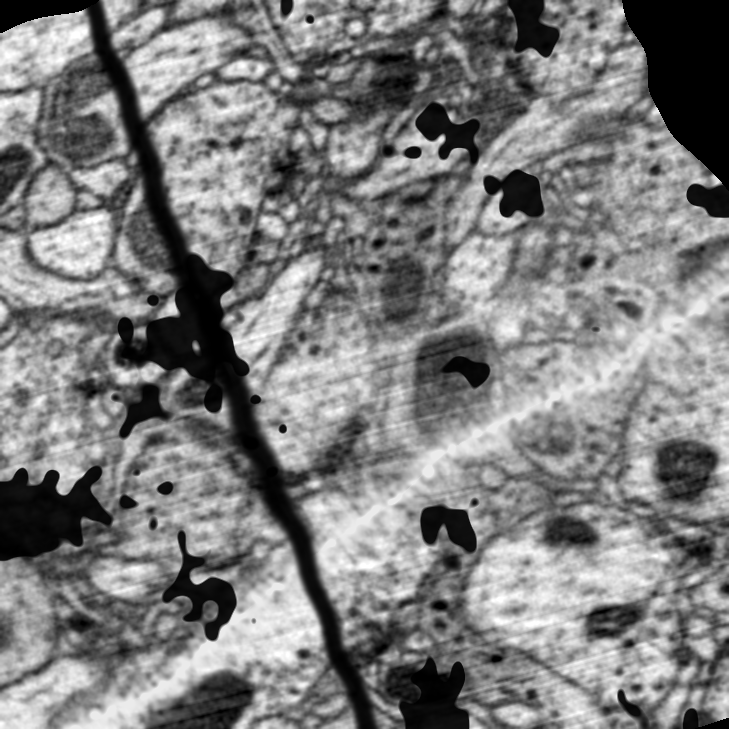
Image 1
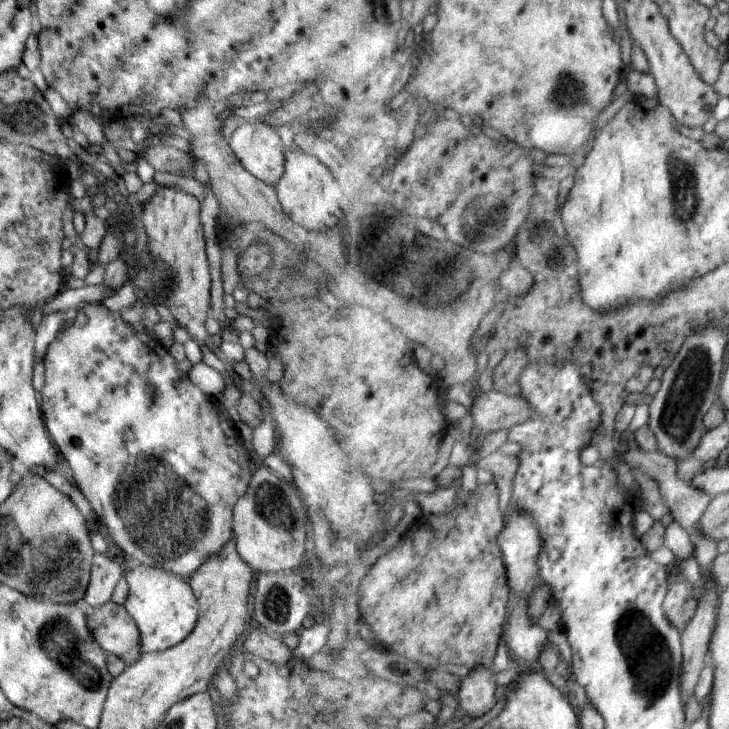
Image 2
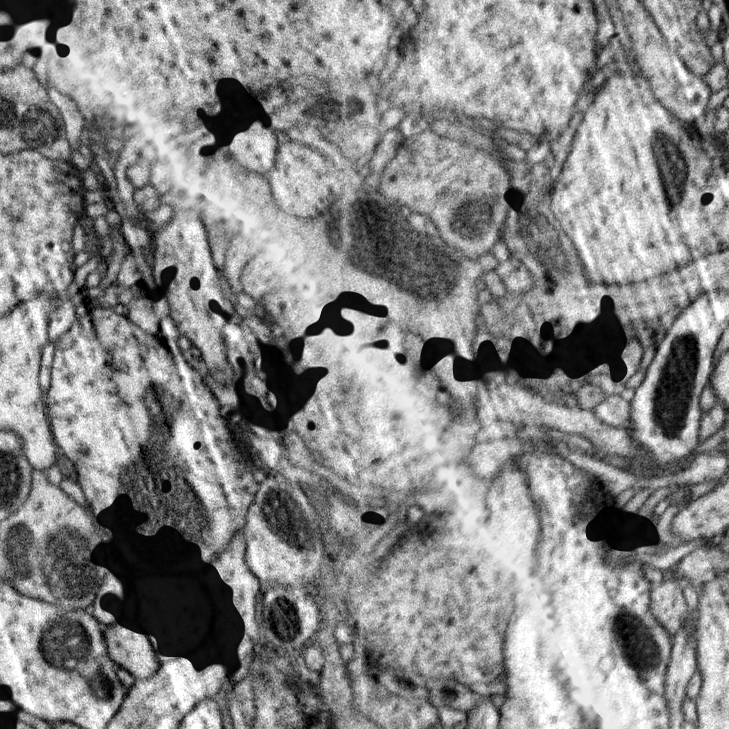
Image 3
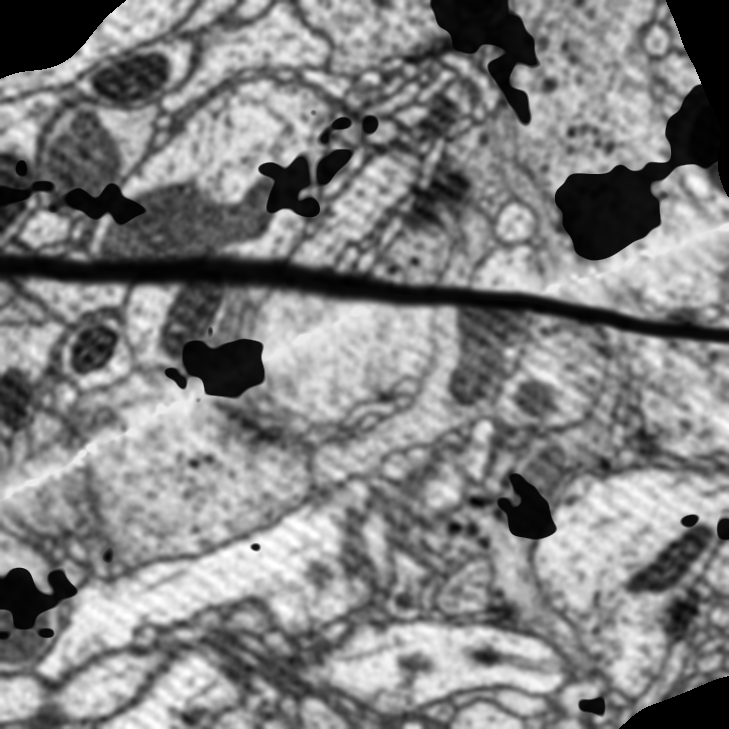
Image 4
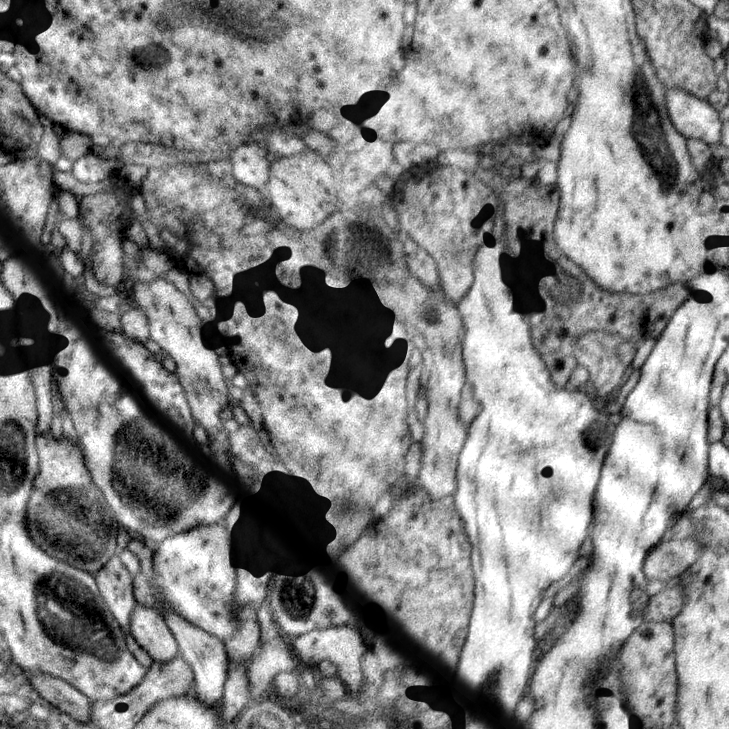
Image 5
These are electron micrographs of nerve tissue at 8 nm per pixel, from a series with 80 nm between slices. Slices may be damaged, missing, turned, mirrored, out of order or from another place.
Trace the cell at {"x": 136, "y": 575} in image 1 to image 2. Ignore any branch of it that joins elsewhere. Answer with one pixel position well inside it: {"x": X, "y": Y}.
{"x": 477, "y": 695}

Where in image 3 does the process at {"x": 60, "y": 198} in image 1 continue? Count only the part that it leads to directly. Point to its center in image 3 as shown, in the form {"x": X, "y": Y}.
{"x": 127, "y": 645}

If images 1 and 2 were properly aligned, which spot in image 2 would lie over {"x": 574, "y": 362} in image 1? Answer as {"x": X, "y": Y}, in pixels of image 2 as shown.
{"x": 423, "y": 143}

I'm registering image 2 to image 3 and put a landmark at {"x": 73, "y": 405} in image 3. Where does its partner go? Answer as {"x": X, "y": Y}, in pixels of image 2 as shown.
{"x": 65, "y": 395}

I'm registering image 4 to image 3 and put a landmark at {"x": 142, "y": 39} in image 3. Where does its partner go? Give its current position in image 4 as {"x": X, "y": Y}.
{"x": 580, "y": 83}

